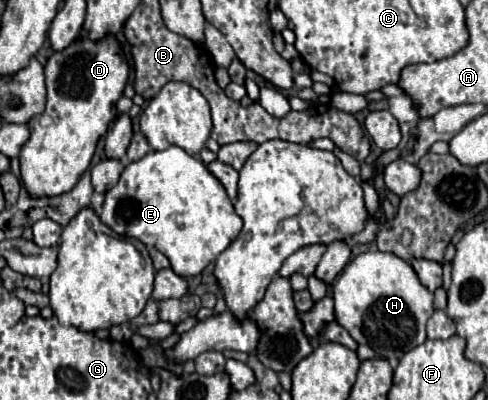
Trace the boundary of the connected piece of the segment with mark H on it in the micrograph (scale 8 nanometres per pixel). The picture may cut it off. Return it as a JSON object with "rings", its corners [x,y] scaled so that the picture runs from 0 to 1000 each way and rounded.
{"rings":[[[756,625],[727,640],[682,710],[686,805],[703,815],[732,860],[752,860],[797,905],[871,855],[871,805],[887,785],[887,735],[859,705],[834,650],[809,635]]]}

